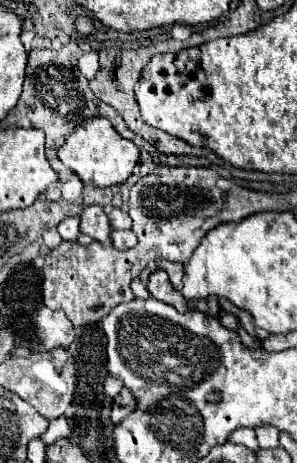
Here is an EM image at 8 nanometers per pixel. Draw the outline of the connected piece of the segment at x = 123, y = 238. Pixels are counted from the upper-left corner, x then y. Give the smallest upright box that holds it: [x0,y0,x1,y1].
[110,231,138,249]

